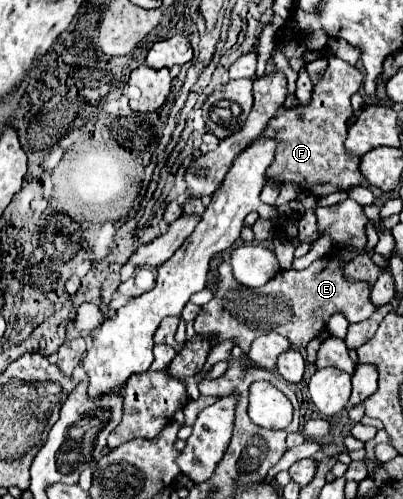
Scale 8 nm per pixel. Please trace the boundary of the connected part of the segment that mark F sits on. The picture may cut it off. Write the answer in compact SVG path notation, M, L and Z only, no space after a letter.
M330 58L324 76L312 90L310 102L306 106L298 104L294 108L282 110L266 124L262 136L276 140L276 156L270 164L270 170L266 170L266 178L292 182L300 186L304 192L312 192L318 198L332 194L336 190L350 190L354 186L370 188L376 198L382 196L380 190L374 190L374 186L370 186L362 178L362 172L358 170L360 156L350 154L344 146L348 130L346 120L352 116L350 96L358 92L362 80L364 74L358 68L346 64L340 58Z

